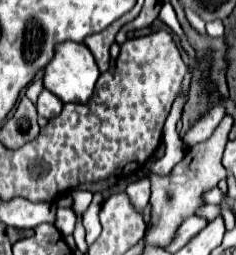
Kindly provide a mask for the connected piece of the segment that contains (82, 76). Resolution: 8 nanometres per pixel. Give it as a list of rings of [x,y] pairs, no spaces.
[[[61,43],[57,55],[45,67],[45,89],[55,93],[63,103],[87,103],[95,91],[101,71],[85,43]]]

